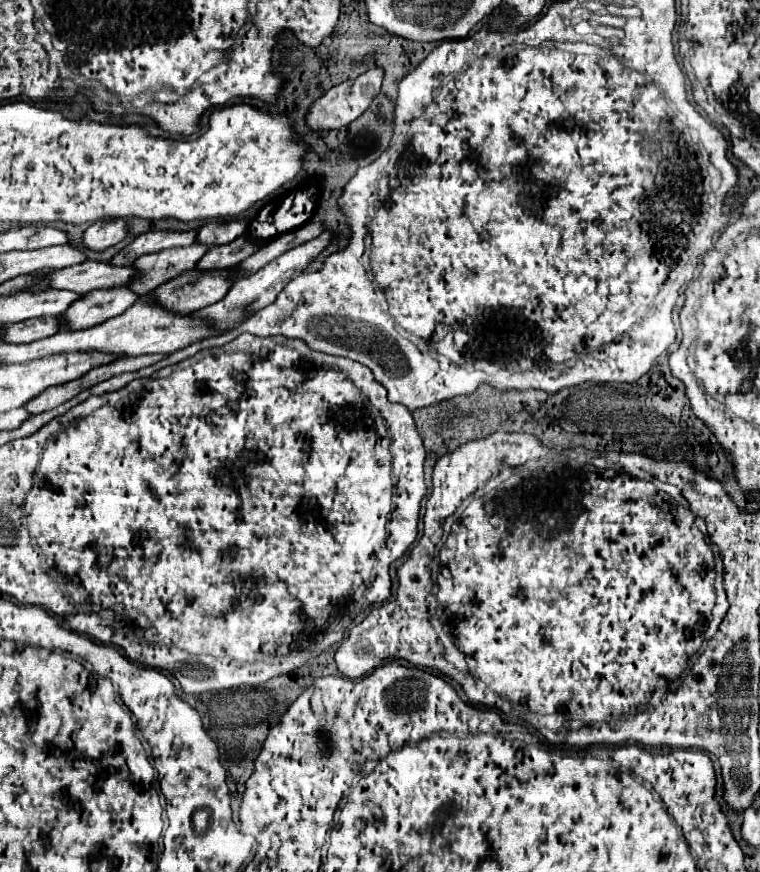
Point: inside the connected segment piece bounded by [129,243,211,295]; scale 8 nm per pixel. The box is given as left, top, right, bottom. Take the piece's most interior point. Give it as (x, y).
(153, 269)

